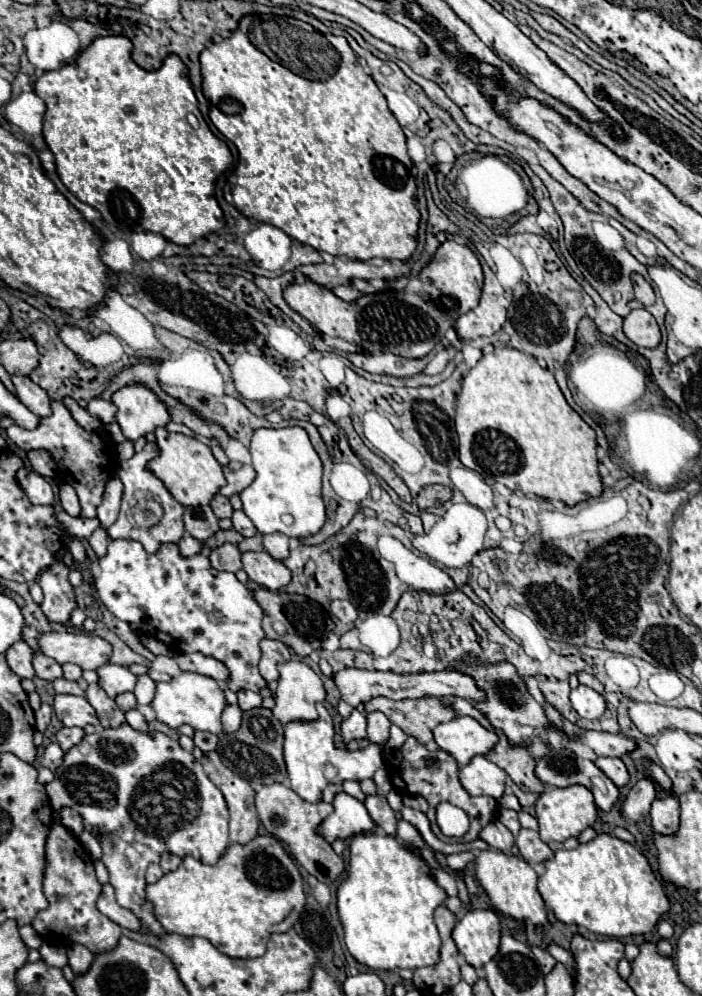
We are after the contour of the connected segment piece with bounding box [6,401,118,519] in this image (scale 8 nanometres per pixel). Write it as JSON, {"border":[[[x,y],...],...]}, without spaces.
{"border":[[[52,401],[52,415],[44,417],[42,423],[34,429],[22,429],[18,425],[10,425],[6,429],[8,439],[22,451],[28,449],[46,449],[54,457],[58,469],[64,469],[66,481],[76,489],[82,505],[82,517],[92,519],[96,517],[96,507],[102,503],[102,493],[106,483],[112,479],[118,457],[116,457],[116,447],[110,447],[110,437],[106,433],[96,433],[96,431],[86,431],[82,429],[72,413],[66,409],[64,403]]]}

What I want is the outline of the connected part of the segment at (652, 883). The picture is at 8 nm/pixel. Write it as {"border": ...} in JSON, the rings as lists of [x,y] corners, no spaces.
{"border":[[[600,833],[596,841],[582,843],[576,849],[556,849],[554,857],[544,861],[546,871],[538,879],[538,891],[546,909],[566,925],[578,925],[602,937],[642,935],[656,927],[670,901],[662,883],[654,877],[648,859],[630,843]]]}

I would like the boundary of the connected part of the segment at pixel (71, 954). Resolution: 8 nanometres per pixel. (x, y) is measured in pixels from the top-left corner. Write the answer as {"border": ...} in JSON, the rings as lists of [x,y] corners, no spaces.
{"border":[[[70,945],[68,947],[68,965],[72,967],[74,975],[80,975],[84,971],[88,971],[88,965],[92,963],[94,953],[90,949],[86,949],[84,945]]]}

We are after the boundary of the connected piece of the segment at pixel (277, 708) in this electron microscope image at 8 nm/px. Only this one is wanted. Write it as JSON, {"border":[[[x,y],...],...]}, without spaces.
{"border":[[[302,661],[278,663],[280,679],[274,693],[274,717],[286,725],[290,721],[316,721],[316,703],[324,701],[326,689],[322,679]]]}

